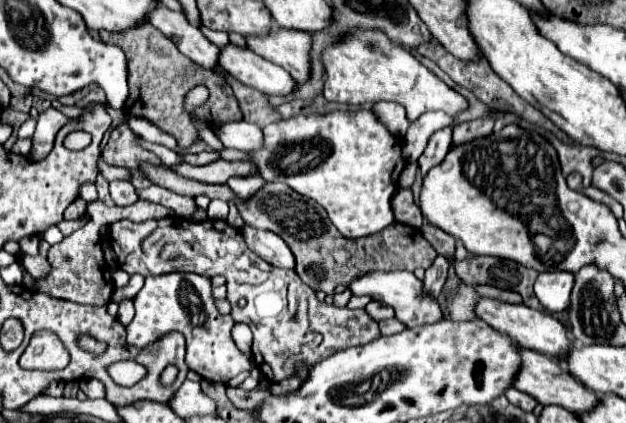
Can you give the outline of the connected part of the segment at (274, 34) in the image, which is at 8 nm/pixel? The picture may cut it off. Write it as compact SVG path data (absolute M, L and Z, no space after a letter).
M274 28L268 36L250 36L246 42L248 48L258 56L282 66L298 84L310 80L310 34L300 30Z

